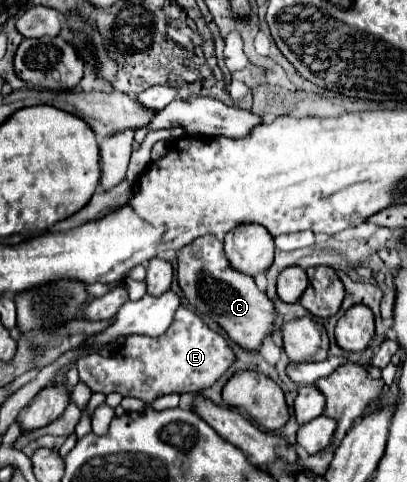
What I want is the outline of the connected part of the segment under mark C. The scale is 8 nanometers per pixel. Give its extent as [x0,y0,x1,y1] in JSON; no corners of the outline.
[178,237,276,351]

